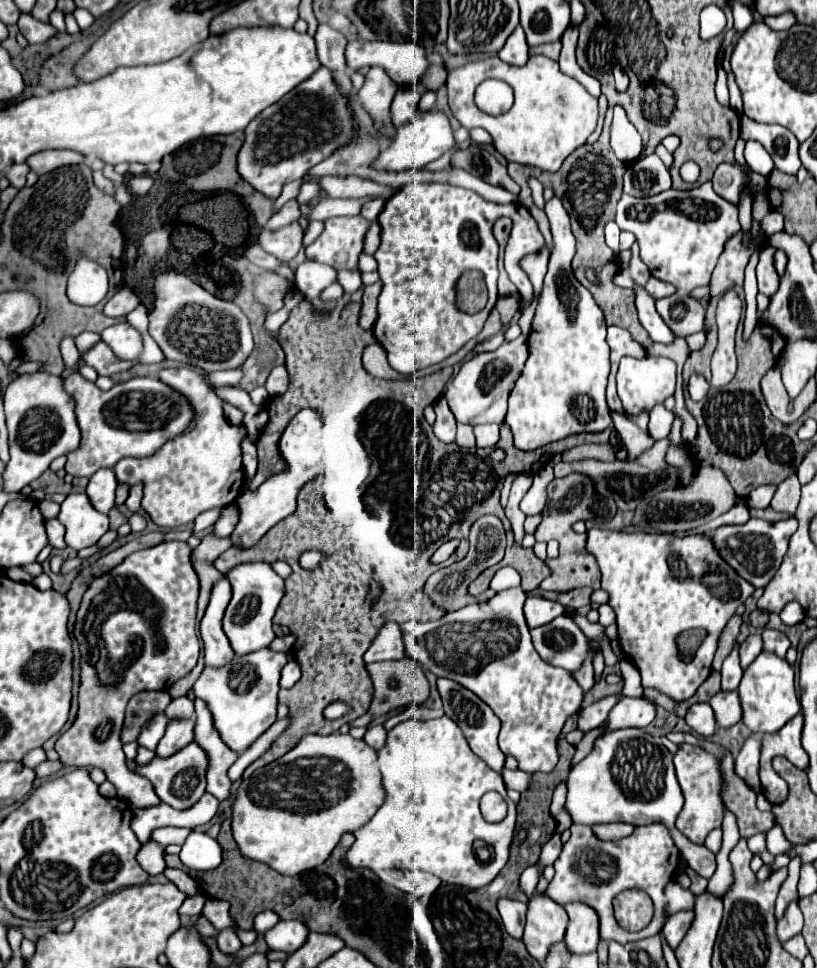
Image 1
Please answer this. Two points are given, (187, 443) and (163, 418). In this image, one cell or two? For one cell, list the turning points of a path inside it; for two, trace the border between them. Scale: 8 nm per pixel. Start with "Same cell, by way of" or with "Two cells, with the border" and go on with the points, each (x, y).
Two cells, with the border (157, 452), (160, 451), (160, 448), (168, 440), (173, 440), (176, 436), (182, 435), (182, 432), (188, 428), (190, 422), (194, 419), (195, 411)

